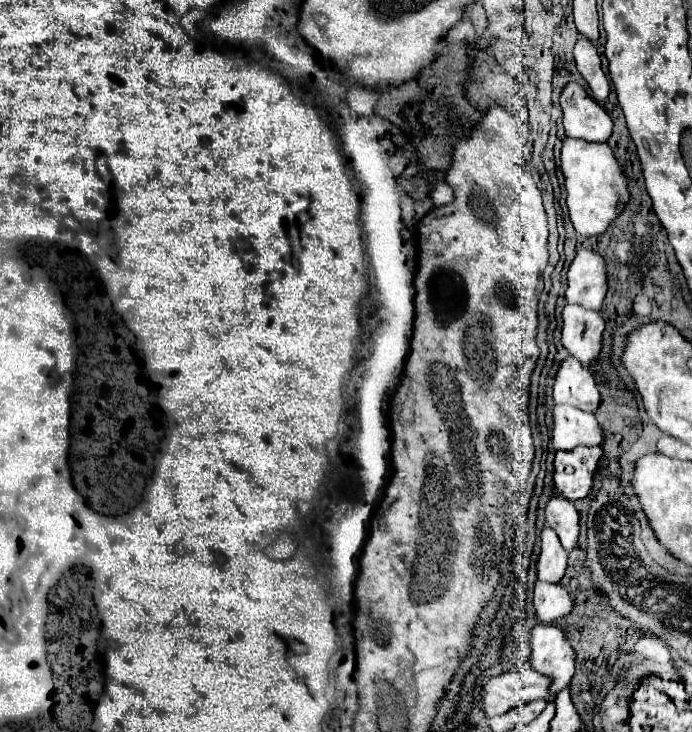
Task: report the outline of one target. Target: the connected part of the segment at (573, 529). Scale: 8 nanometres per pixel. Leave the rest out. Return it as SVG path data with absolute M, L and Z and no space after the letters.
M562 495L552 497L544 509L544 519L546 519L546 527L550 527L558 535L558 539L566 551L570 551L572 547L578 545L580 517L578 517L578 511L572 505L572 501L568 501Z

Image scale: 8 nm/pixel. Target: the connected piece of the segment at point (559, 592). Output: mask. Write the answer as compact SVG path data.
M536 581L534 587L534 613L538 623L550 623L570 613L574 601L566 589L552 583Z

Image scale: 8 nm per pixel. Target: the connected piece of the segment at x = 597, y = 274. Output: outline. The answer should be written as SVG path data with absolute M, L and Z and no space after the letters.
M578 251L568 269L566 303L600 311L606 295L606 265L596 251Z

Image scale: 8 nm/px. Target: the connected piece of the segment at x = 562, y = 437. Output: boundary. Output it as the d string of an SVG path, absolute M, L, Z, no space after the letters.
M556 405L552 411L552 421L552 445L556 451L602 443L602 429L592 413L572 409L570 405Z

